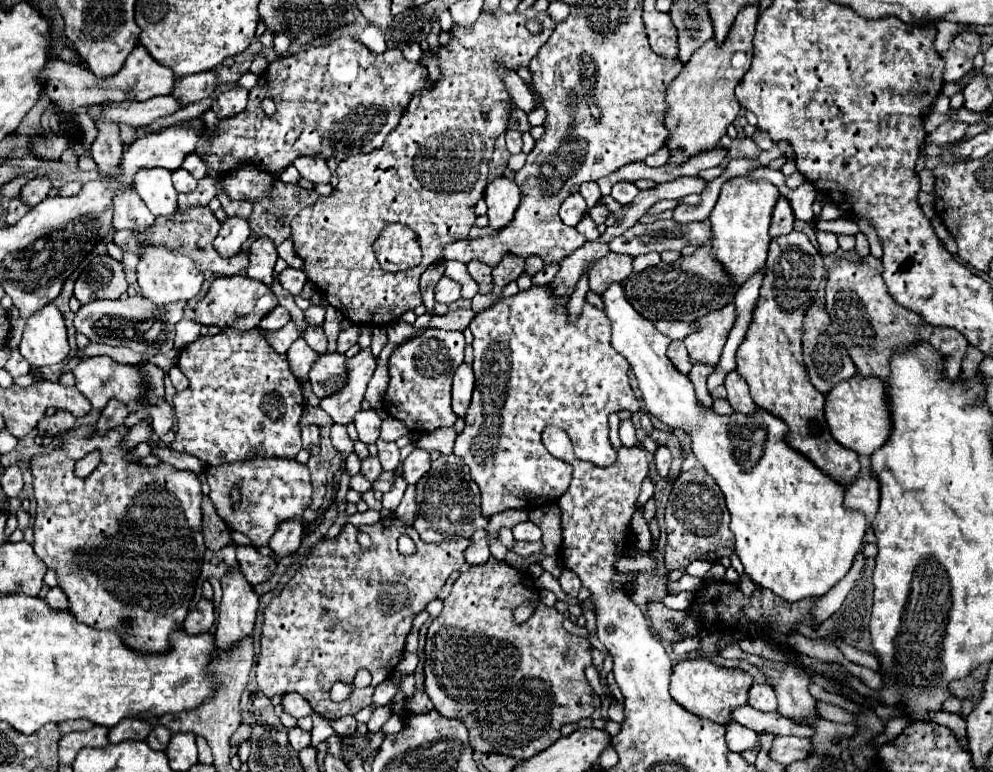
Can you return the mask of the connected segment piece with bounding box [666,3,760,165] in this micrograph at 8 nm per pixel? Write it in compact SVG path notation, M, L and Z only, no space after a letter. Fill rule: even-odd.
M758 3L746 5L736 15L736 21L730 27L726 39L722 43L716 43L714 39L706 41L706 45L702 45L694 53L694 57L690 57L690 61L682 67L680 75L670 85L666 93L666 103L670 109L666 117L666 129L670 131L670 137L666 143L672 151L668 163L680 165L696 153L716 147L720 137L726 135L726 127L736 119L740 103L734 97L734 89L742 81L752 61L752 39L758 15Z

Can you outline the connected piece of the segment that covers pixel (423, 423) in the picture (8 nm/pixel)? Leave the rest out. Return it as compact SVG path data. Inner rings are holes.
M428 329L420 337L396 347L390 355L390 383L382 409L402 421L410 431L428 433L440 427L452 427L456 417L450 407L452 375L464 359L464 335L460 331Z

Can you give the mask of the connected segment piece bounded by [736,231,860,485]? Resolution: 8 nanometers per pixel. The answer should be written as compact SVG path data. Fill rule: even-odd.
M792 231L784 237L772 239L760 299L756 303L746 339L736 353L736 373L746 379L750 395L760 409L786 421L786 443L808 457L828 477L848 485L860 475L858 455L832 439L824 419L824 395L810 385L810 379L806 377L806 365L802 361L804 313L812 305L814 293L824 279L824 273L826 267L822 255L804 233Z

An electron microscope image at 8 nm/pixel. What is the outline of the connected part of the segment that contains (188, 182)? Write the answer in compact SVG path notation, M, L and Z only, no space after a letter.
M178 169L172 173L172 181L174 181L174 187L178 193L190 193L196 189L198 181L186 171L186 169Z

